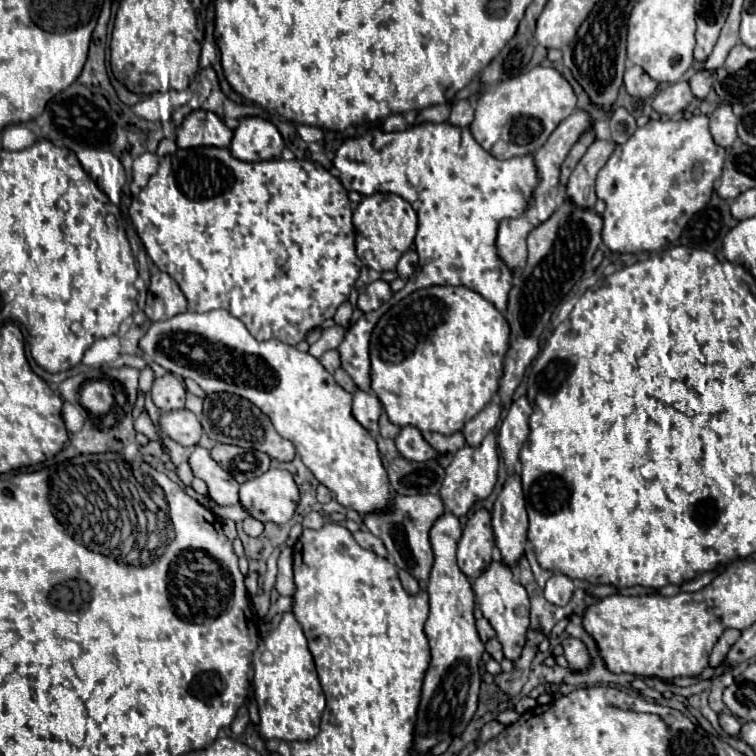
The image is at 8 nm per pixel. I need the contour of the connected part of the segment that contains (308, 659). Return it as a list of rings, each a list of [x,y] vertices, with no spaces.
[[[286,612],[278,628],[260,640],[254,652],[254,688],[260,710],[260,736],[264,740],[312,740],[318,734],[320,716],[324,712],[324,692],[306,636],[292,612]]]

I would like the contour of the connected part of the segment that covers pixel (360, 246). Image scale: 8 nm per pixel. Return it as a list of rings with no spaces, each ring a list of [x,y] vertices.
[[[372,194],[362,198],[354,210],[354,228],[356,228],[356,254],[364,266],[378,272],[396,270],[400,256],[412,246],[418,224],[416,212],[412,206],[396,194]]]

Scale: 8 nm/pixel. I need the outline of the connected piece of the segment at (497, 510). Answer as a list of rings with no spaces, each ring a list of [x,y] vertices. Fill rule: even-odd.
[[[508,476],[502,492],[498,494],[492,510],[492,528],[496,544],[502,552],[506,564],[516,564],[524,554],[526,534],[528,534],[528,516],[524,508],[520,476]]]

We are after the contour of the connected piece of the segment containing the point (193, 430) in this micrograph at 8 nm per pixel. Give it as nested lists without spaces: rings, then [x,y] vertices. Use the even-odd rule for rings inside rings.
[[[174,410],[166,412],[160,418],[160,428],[166,436],[176,440],[182,446],[196,446],[202,436],[202,426],[190,410]]]

